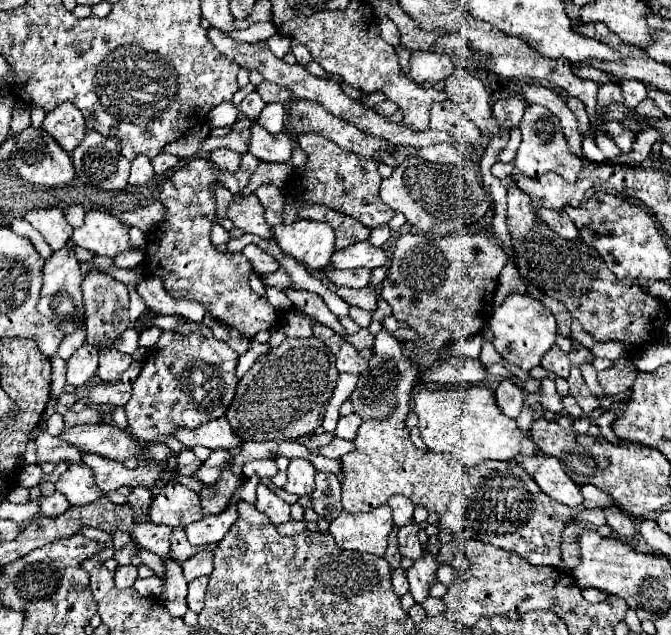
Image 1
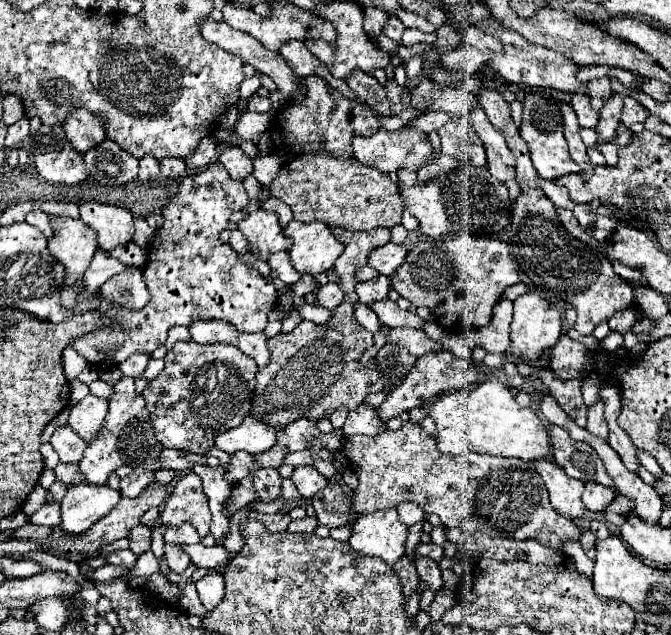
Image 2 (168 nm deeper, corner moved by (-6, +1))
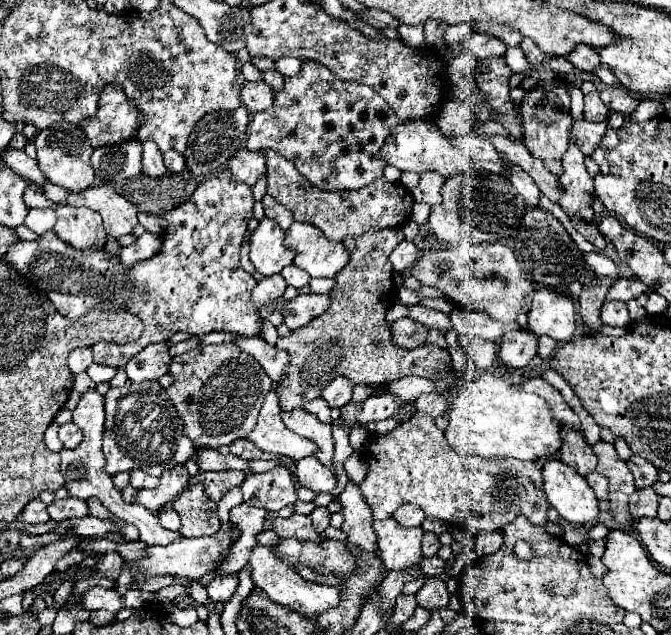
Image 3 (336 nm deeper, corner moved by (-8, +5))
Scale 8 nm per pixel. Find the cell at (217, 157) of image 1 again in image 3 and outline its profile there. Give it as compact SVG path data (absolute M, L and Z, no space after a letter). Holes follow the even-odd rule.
M240 149L230 159L230 171L238 183L254 185L266 173L266 159L260 151Z

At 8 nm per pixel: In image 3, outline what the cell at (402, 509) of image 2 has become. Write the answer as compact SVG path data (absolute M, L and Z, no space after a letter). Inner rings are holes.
M408 503L394 513L394 519L404 527L418 527L424 521L424 517L426 515L424 515L424 511L420 507L408 505Z

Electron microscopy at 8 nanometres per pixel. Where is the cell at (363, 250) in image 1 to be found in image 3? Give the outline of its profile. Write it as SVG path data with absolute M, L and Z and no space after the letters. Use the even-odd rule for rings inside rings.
M402 241L402 243L398 243L398 247L390 253L390 263L392 263L394 271L402 273L402 271L408 271L408 269L414 265L416 257L418 257L416 245L414 245L412 241Z

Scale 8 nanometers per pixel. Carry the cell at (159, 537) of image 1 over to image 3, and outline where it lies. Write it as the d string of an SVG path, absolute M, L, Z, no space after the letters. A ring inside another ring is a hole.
M254 545L254 547L250 549L248 565L250 565L250 575L252 575L252 581L254 581L254 587L262 589L272 601L282 603L282 605L288 605L288 607L292 607L292 609L298 609L298 611L304 613L306 617L318 615L318 613L322 613L322 611L326 611L326 609L330 609L330 607L336 607L338 601L340 601L336 587L310 583L310 581L302 579L298 573L284 569L284 563L278 561L278 559L272 555L272 549L270 549L270 547Z

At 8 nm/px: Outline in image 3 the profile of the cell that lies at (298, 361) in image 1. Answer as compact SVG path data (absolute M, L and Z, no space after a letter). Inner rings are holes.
M394 227L344 239L350 261L336 275L340 291L330 293L330 309L308 325L292 331L288 337L278 337L276 347L290 355L288 375L274 385L282 411L304 407L304 403L320 397L322 389L336 377L348 377L354 385L388 385L408 375L436 379L436 345L426 343L414 351L400 349L392 343L390 325L384 321L386 311L396 299L396 285L392 281L394 269L388 255L400 241L404 241L404 233Z

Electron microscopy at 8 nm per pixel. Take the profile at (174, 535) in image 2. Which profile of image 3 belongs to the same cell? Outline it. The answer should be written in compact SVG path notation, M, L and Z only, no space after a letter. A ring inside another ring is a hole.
M168 505L168 507L162 507L158 511L158 517L160 517L160 523L170 529L170 531L180 531L180 515Z

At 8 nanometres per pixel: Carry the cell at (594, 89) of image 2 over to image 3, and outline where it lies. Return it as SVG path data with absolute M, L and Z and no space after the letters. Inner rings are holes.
M588 45L578 47L568 59L570 59L570 63L572 63L576 69L580 69L580 71L584 71L584 73L588 73L588 75L596 75L596 71L598 71L598 67L600 67L600 57L598 57L598 53L596 53L592 47L588 47Z

